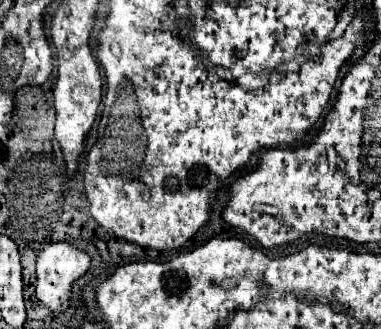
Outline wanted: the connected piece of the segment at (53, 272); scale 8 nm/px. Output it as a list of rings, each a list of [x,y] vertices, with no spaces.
[[[52,242],[48,246],[44,246],[38,254],[36,260],[36,282],[34,282],[34,292],[36,298],[46,304],[48,308],[52,308],[54,312],[62,312],[64,308],[68,308],[68,296],[70,296],[70,286],[76,278],[80,278],[86,270],[90,268],[90,256],[76,248],[70,242]]]

